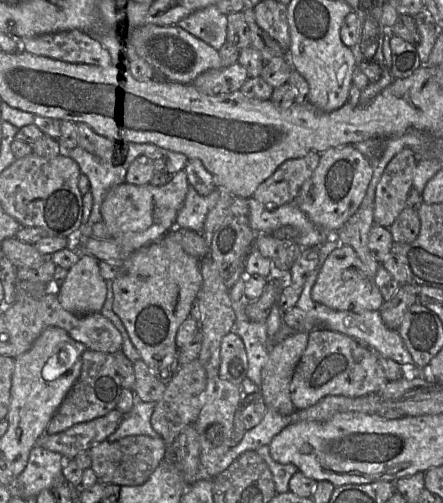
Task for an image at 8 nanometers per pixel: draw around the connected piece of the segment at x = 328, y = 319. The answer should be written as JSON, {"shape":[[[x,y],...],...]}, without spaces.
{"shape":[[[328,236],[326,241],[319,246],[319,265],[306,279],[302,287],[302,293],[295,307],[306,312],[307,317],[313,319],[317,328],[324,328],[350,336],[371,350],[378,352],[386,358],[394,360],[399,365],[414,364],[412,356],[408,351],[402,337],[396,330],[386,327],[381,318],[380,311],[338,311],[313,301],[311,292],[315,282],[317,281],[319,271],[329,254],[339,245],[338,240],[332,238],[332,236]]]}

